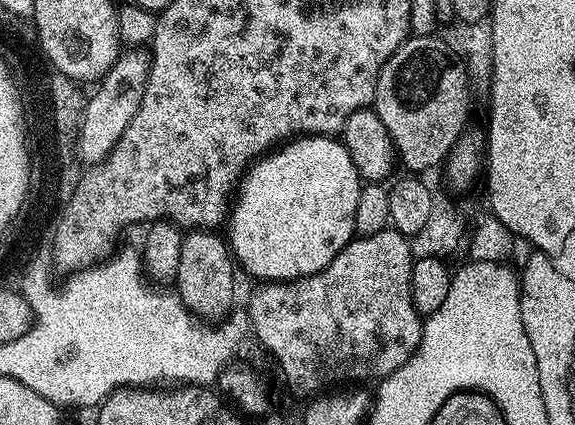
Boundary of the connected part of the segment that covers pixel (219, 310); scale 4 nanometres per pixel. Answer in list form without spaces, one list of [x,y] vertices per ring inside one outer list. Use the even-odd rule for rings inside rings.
[[[192,229],[180,240],[174,289],[186,306],[198,317],[220,314],[223,316],[233,306],[232,298],[236,295],[238,267],[230,250],[229,240],[225,236],[223,239],[216,234],[220,233],[212,229]]]

